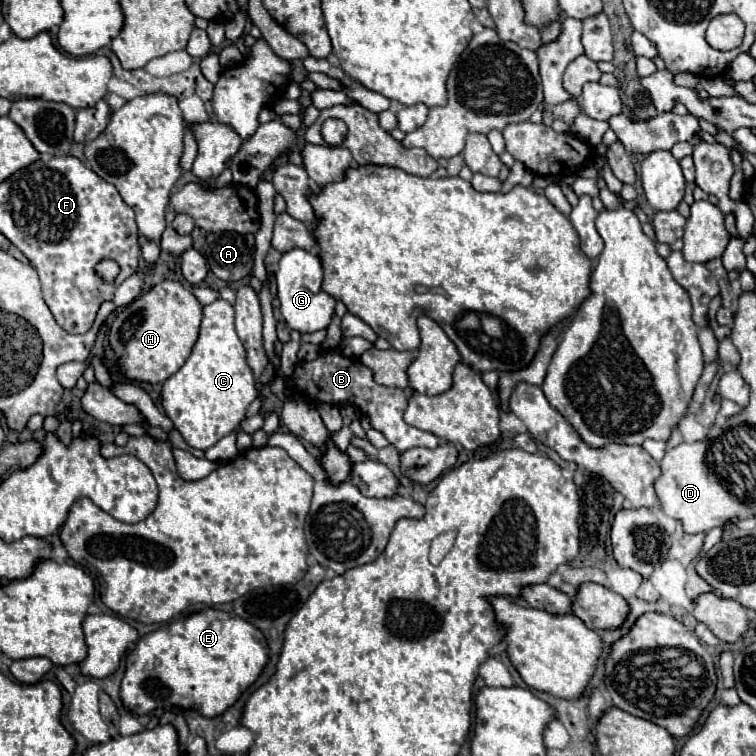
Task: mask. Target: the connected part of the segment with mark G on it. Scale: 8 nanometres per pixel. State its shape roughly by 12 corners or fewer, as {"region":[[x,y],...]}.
{"region":[[282,254],[276,284],[288,328],[330,324],[336,300],[322,290],[320,258]]}

